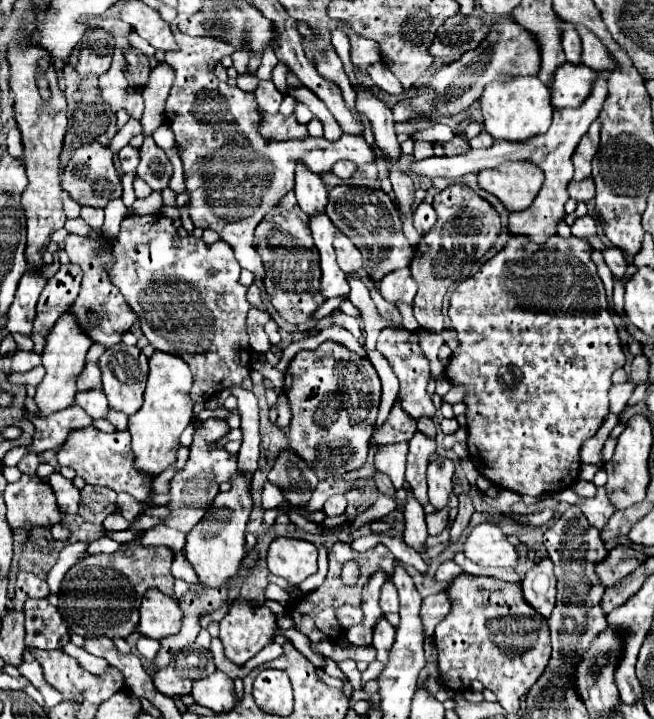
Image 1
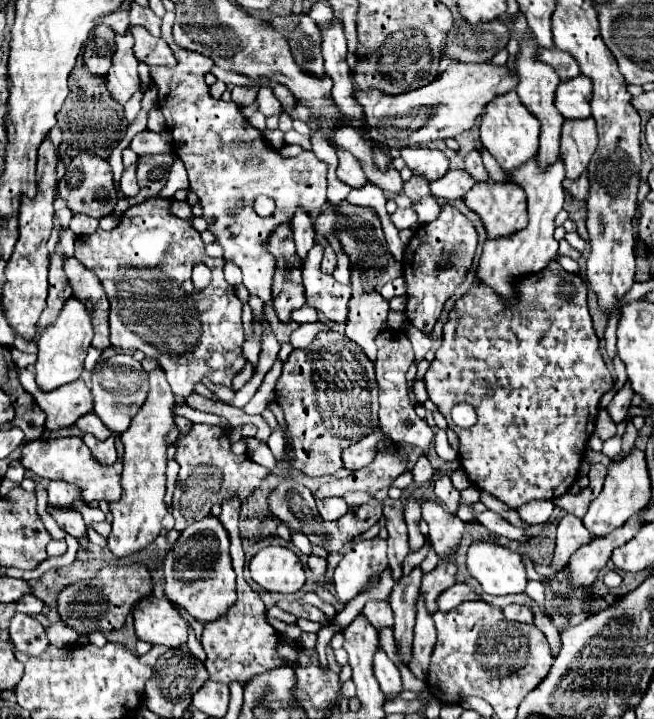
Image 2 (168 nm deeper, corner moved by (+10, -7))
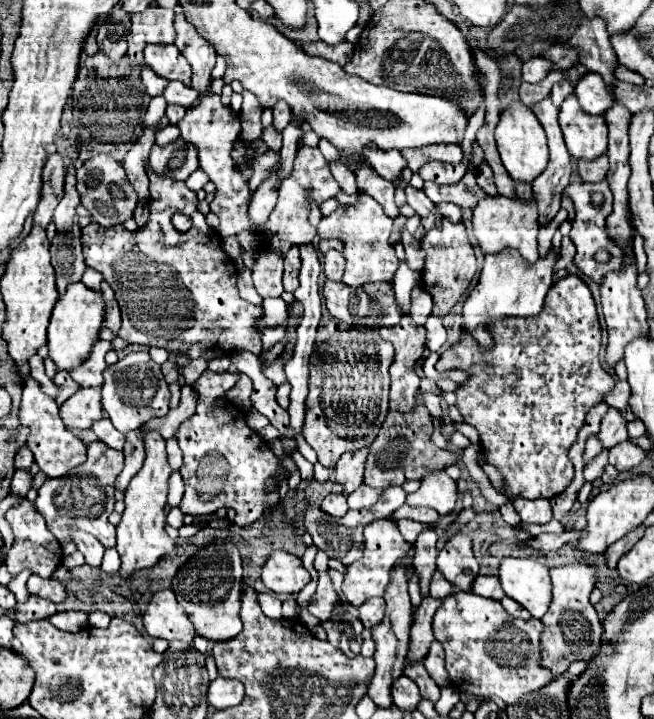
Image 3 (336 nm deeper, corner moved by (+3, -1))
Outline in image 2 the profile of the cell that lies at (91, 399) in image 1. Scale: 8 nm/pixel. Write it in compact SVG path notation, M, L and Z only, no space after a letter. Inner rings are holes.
M93 412L87 414L87 416L83 416L83 418L79 418L79 420L77 420L77 426L79 426L83 432L93 434L97 440L107 440L107 438L111 436L111 432L105 428L105 424L101 424L99 416L93 414Z

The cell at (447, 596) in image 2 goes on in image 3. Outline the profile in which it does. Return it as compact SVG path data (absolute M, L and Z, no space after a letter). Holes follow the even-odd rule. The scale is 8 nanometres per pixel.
M478 576L472 582L470 592L486 596L486 598L492 598L492 600L502 600L504 598L504 592L500 590L500 582L498 582L496 576Z

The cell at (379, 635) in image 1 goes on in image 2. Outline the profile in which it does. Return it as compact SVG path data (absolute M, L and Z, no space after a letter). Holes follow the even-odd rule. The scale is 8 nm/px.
M377 650L377 654L375 654L375 676L377 676L377 682L385 696L395 698L397 694L403 692L399 668L387 658L387 654L383 650Z

